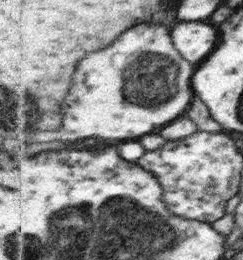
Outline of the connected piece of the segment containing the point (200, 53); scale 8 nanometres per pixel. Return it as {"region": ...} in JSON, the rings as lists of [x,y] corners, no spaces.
{"region":[[[204,21],[177,23],[172,35],[181,54],[192,63],[203,62],[203,58],[207,59],[219,44],[217,25],[209,25]]]}

